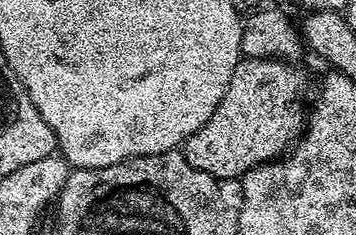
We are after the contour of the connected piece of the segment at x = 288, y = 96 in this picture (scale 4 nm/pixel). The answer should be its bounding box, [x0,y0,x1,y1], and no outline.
[186,58,306,179]

